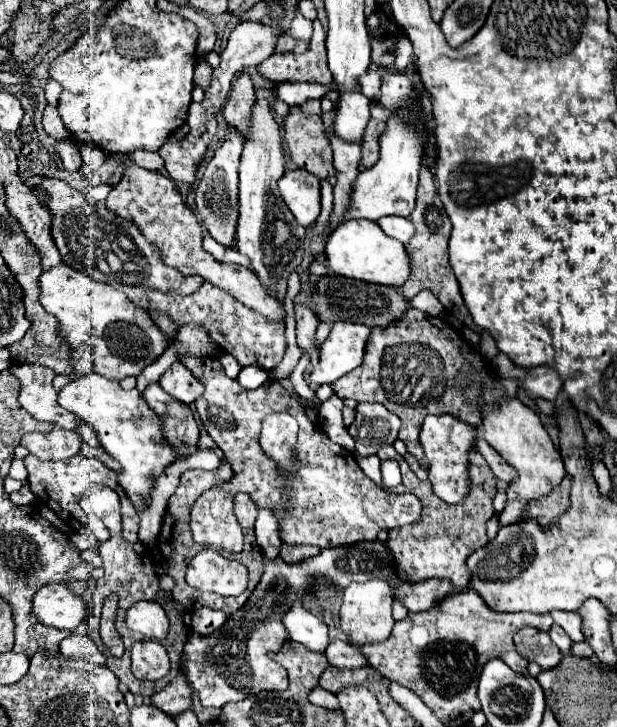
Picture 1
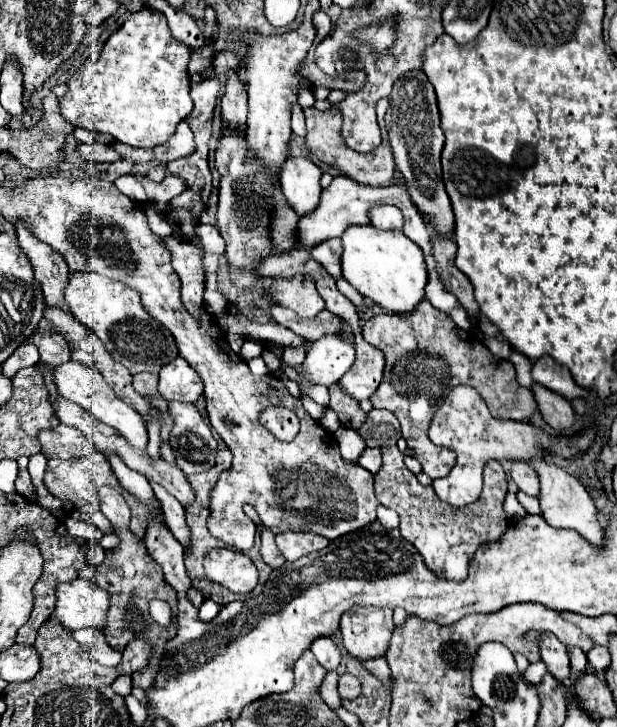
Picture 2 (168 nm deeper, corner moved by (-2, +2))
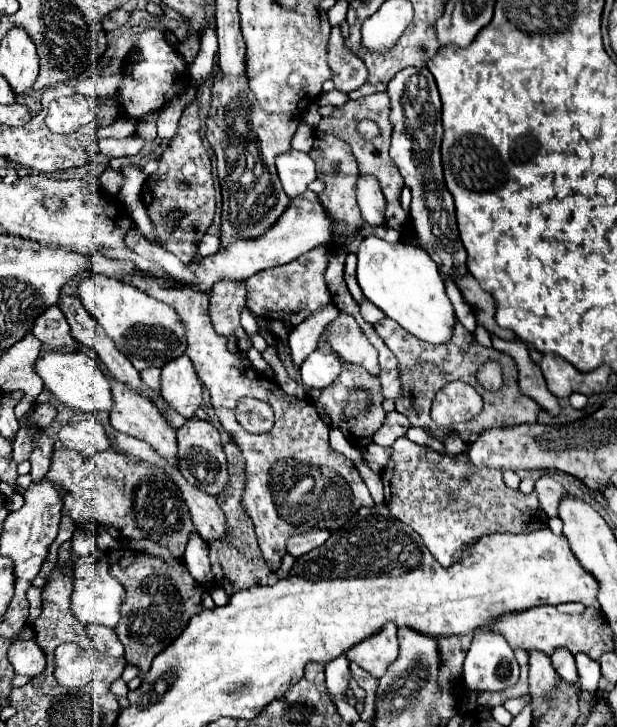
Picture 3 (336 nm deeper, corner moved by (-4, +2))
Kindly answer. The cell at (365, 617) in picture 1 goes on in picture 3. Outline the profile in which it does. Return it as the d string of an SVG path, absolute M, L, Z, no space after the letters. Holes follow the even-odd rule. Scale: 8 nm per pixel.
M392 621L384 625L384 629L356 643L348 651L348 659L358 663L376 679L380 679L386 673L386 667L396 657L398 657L398 637L396 637L396 625L392 625Z

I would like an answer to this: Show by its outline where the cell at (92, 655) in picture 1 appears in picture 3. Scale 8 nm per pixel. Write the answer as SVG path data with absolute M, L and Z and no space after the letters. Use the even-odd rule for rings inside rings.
M88 625L86 631L88 631L88 637L92 639L98 653L110 655L110 657L120 657L124 653L124 647L118 641L114 629L104 627L104 625Z

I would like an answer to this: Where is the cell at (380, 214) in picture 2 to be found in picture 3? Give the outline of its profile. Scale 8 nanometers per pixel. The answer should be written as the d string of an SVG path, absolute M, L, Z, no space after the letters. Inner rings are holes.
M360 175L358 185L356 185L356 195L358 195L358 205L360 205L366 225L370 225L370 227L384 225L386 223L386 215L384 215L386 199L380 191L376 177Z

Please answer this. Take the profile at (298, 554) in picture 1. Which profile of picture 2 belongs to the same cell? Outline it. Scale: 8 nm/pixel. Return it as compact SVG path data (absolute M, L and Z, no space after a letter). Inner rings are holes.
M280 533L276 545L288 561L296 561L312 551L320 551L328 545L328 539L316 533Z

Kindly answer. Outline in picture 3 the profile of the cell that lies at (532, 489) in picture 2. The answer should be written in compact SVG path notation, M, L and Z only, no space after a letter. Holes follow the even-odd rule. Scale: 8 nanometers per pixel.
M542 475L534 483L534 491L538 495L538 501L540 501L540 507L544 509L544 513L548 517L556 517L558 515L558 503L560 503L566 489L556 479L552 479L548 475Z

